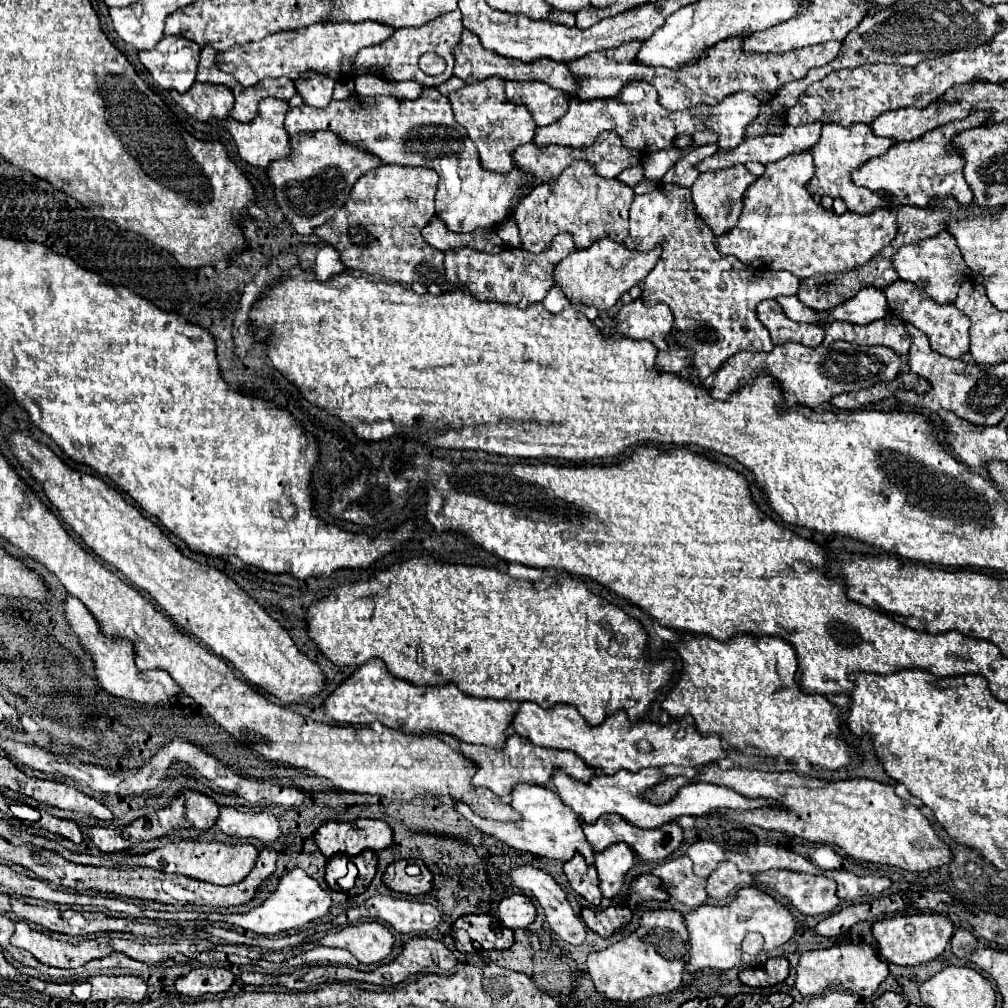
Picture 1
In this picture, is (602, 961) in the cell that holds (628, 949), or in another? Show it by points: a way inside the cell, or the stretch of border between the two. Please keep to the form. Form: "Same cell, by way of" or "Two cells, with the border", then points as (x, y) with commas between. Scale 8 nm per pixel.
Same cell, by way of (617, 955)

